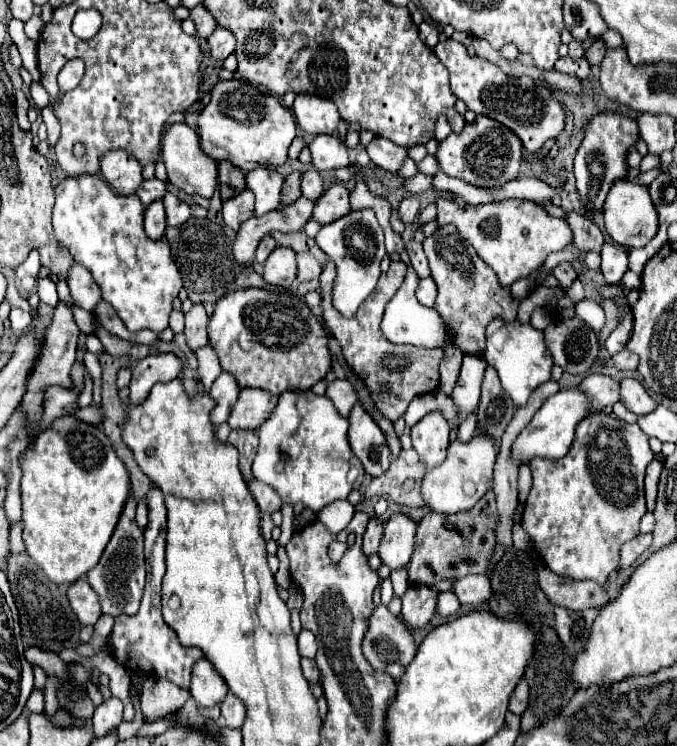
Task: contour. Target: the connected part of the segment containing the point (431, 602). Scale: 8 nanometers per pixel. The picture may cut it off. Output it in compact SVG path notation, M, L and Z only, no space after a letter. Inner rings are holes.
M409 587L401 599L403 623L409 629L423 629L437 613L437 599L439 591L433 591L429 587Z

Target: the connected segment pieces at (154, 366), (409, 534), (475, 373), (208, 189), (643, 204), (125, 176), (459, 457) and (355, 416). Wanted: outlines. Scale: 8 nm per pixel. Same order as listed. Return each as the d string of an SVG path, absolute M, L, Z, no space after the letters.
M173 353L147 355L133 367L133 377L129 383L129 389L131 389L129 403L141 405L143 401L147 401L151 387L155 383L159 383L159 381L165 383L165 381L175 379L181 373L181 369L183 369L183 365L181 365L179 357L175 357Z
M401 513L391 515L391 519L385 523L379 557L381 563L387 565L391 571L407 567L415 545L415 529L417 523Z
M473 355L463 357L461 375L459 375L459 379L455 383L455 389L451 393L451 399L459 409L459 415L457 415L453 427L461 425L463 421L467 421L467 417L471 413L477 411L479 393L481 393L481 377L483 377L485 367L487 367L487 363L481 357L473 357Z
M173 123L165 125L161 131L161 157L167 167L169 181L183 189L187 195L199 193L203 197L211 197L215 187L217 187L217 165L211 161L207 155L203 155L199 147L199 137L197 131L191 129L187 123Z
M619 179L617 183L611 185L607 199L605 199L605 207L603 207L603 215L605 215L605 229L611 235L611 239L623 247L643 247L647 245L655 233L657 233L657 211L651 203L649 191L645 185L627 181L627 179Z
M111 151L101 159L101 173L117 193L137 193L143 183L141 165L125 151Z
M475 435L467 443L453 441L447 449L447 459L439 467L429 469L423 479L421 493L423 493L425 507L429 507L429 511L433 513L443 513L443 515L453 515L453 513L471 509L491 487L495 455L497 453L491 437Z
M359 403L349 413L349 445L369 477L379 477L387 471L391 451L377 423Z

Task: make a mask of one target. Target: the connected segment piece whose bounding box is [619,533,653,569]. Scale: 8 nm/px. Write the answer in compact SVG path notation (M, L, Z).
M639 533L635 539L631 539L631 541L627 541L623 547L621 547L621 569L625 569L625 567L629 567L649 545L651 545L651 541L653 541L653 537L651 535L643 535L643 533Z

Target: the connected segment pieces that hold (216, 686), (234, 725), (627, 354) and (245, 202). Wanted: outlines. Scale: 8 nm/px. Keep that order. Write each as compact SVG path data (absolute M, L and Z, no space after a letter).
M201 659L195 663L195 669L191 673L189 693L199 707L213 707L227 695L227 685L211 667L211 663L207 659Z
M227 695L221 703L221 723L229 729L239 729L243 725L245 707L235 695Z
M623 349L623 351L619 351L619 353L613 355L613 363L615 363L617 369L637 369L639 357L635 353Z
M245 189L243 193L231 197L223 203L223 221L235 233L241 227L241 223L245 223L247 219L253 217L253 199L255 199L253 193Z

